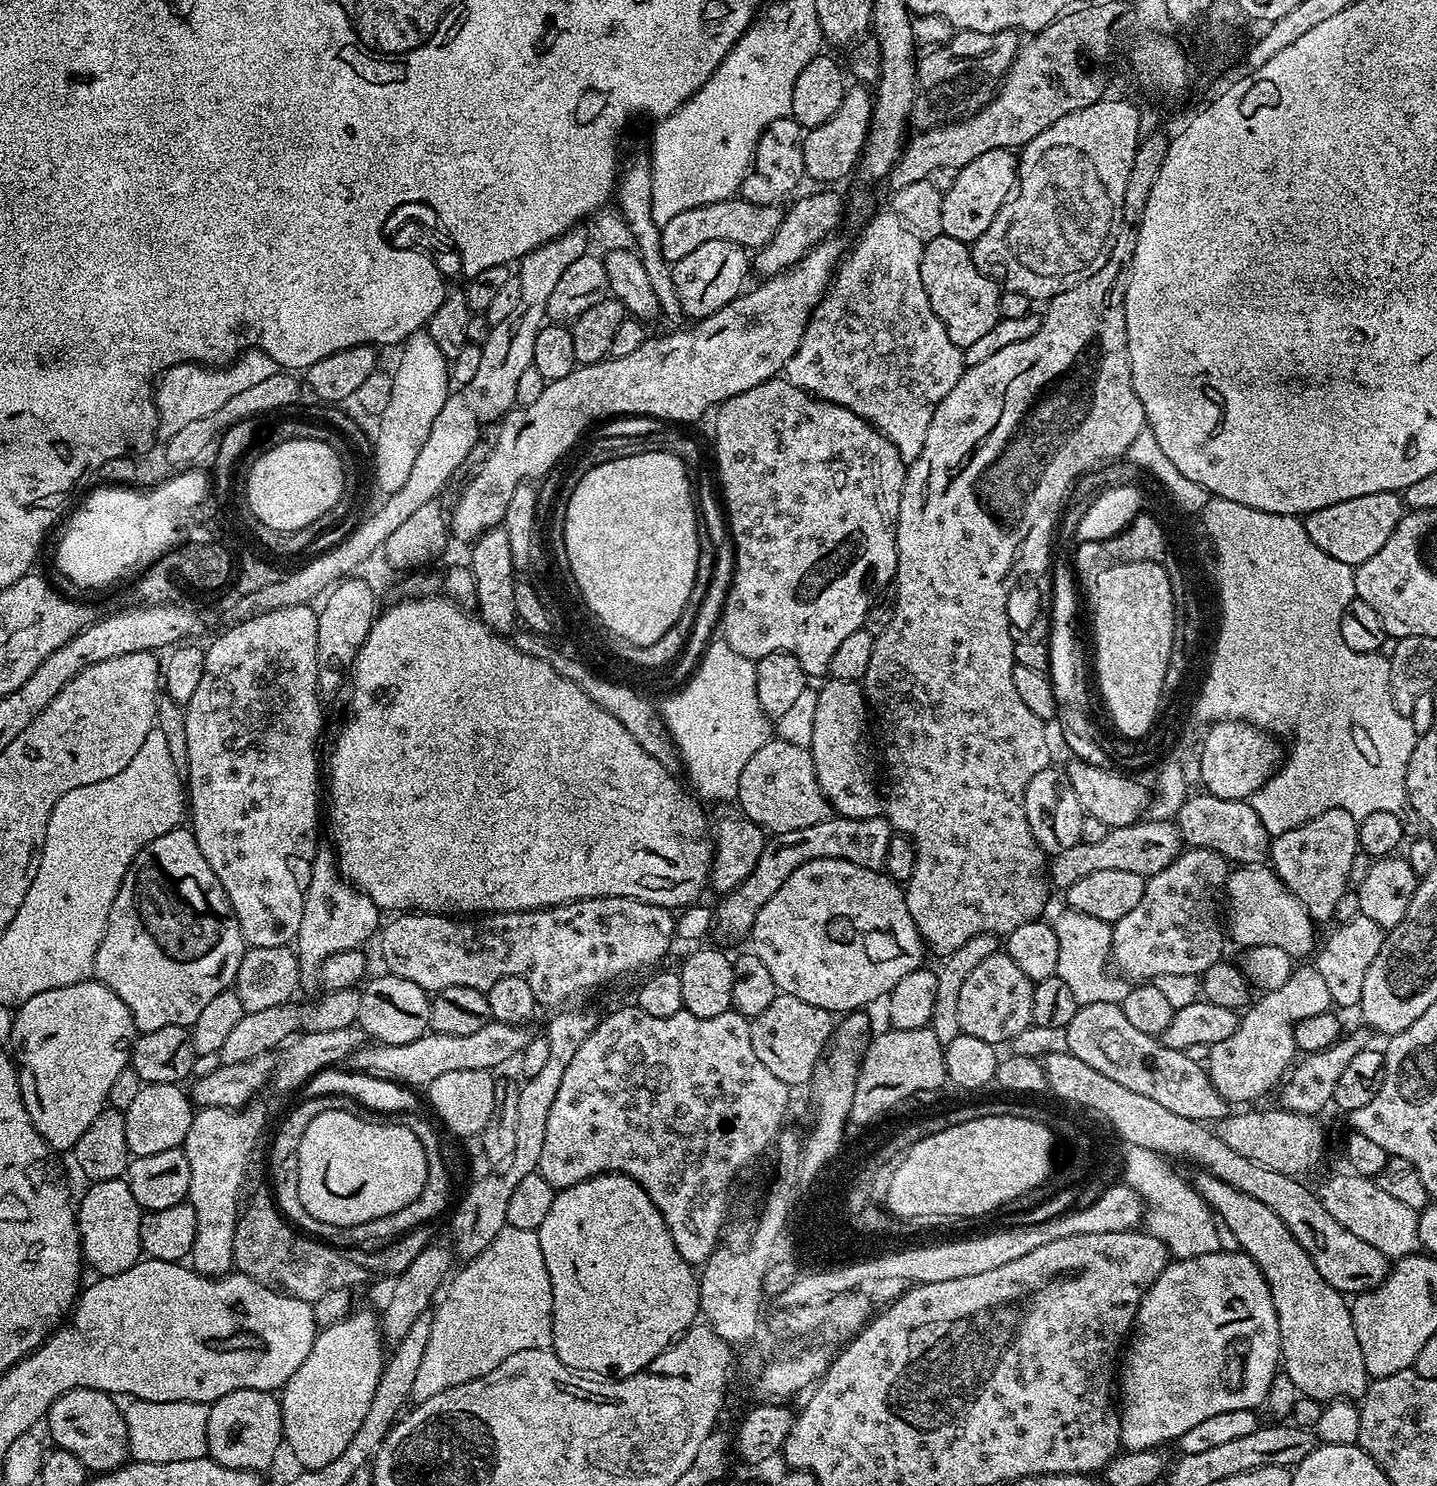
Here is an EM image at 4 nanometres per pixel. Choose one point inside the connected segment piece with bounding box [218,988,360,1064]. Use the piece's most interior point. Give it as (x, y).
(258, 1033)

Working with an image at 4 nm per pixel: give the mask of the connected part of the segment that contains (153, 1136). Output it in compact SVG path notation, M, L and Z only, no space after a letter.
M141 1083L138 1095L128 1108L123 1109L126 1122L126 1146L133 1157L158 1154L162 1150L181 1147L190 1134L194 1105L187 1091L180 1084Z

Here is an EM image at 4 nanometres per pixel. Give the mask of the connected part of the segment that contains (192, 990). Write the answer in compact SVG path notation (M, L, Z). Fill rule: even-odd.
M181 826L154 838L154 842L145 846L125 867L124 880L120 883L118 894L110 906L106 930L102 934L102 942L98 946L98 954L94 958L92 971L95 979L110 990L114 990L114 994L118 994L122 1002L126 1002L126 1010L130 1010L134 1018L137 1033L162 1030L162 1026L191 1026L198 1018L198 1014L202 1014L202 1009L214 998L214 994L229 991L233 987L245 949L244 936L232 912L232 904L228 901L227 894L224 893L224 887L217 882L214 870L210 870L210 862L202 858L202 850L198 850L198 842L192 831Z

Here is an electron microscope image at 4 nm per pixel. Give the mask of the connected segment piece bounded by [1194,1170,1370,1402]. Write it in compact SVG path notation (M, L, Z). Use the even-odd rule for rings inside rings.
M1203 1170L1195 1174L1197 1194L1230 1226L1240 1243L1239 1251L1245 1252L1259 1266L1270 1286L1280 1331L1283 1375L1294 1382L1300 1396L1321 1402L1359 1401L1368 1389L1370 1377L1366 1362L1362 1362L1358 1334L1354 1334L1349 1301L1318 1274L1314 1262L1310 1262L1310 1254L1298 1246L1294 1234L1286 1230L1286 1222L1282 1222L1270 1206L1258 1202L1258 1198L1250 1198L1250 1194L1242 1194L1242 1190L1214 1178L1214 1174Z

